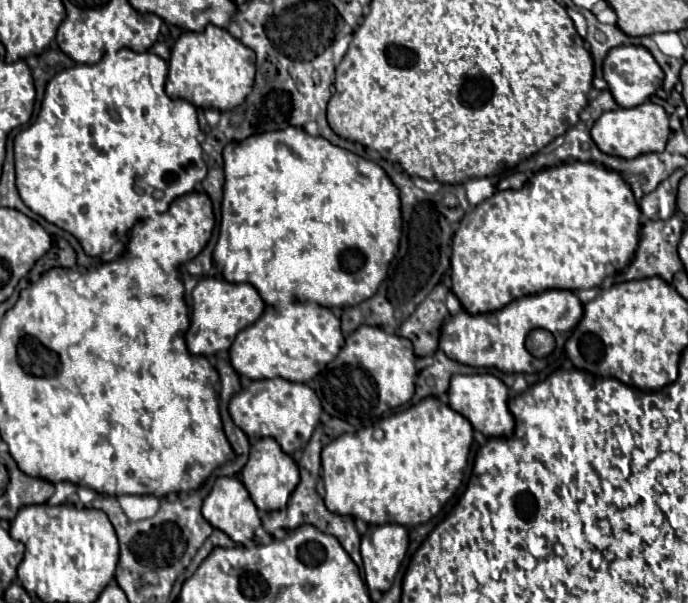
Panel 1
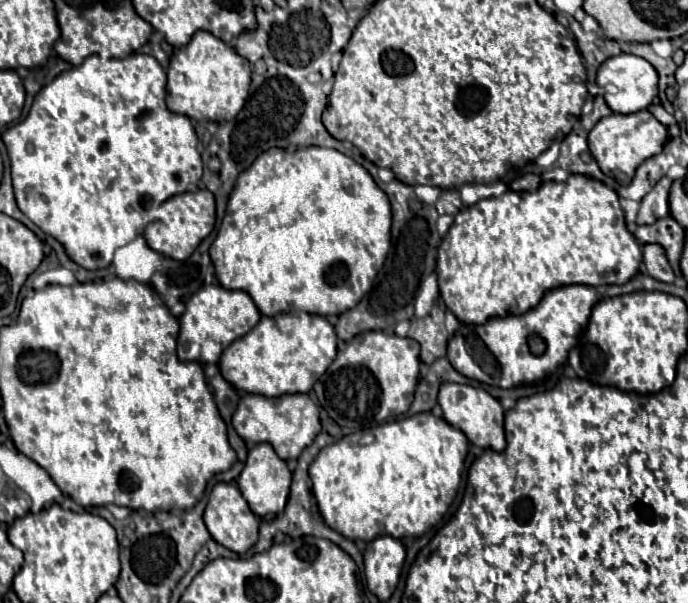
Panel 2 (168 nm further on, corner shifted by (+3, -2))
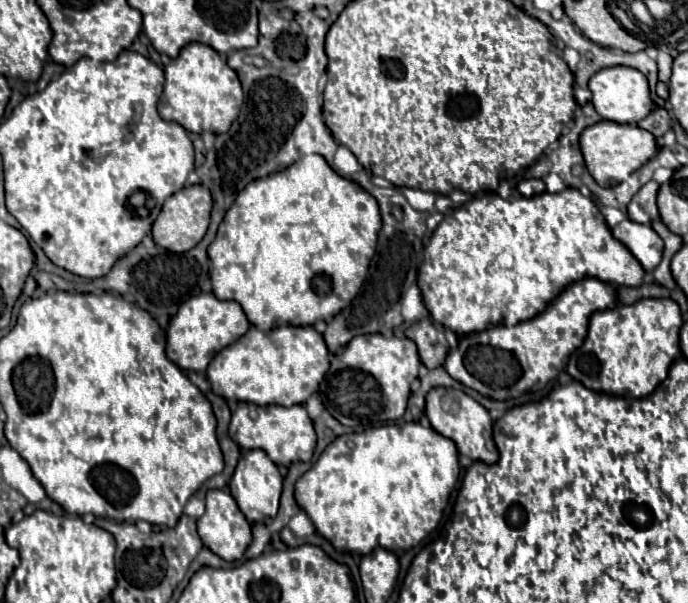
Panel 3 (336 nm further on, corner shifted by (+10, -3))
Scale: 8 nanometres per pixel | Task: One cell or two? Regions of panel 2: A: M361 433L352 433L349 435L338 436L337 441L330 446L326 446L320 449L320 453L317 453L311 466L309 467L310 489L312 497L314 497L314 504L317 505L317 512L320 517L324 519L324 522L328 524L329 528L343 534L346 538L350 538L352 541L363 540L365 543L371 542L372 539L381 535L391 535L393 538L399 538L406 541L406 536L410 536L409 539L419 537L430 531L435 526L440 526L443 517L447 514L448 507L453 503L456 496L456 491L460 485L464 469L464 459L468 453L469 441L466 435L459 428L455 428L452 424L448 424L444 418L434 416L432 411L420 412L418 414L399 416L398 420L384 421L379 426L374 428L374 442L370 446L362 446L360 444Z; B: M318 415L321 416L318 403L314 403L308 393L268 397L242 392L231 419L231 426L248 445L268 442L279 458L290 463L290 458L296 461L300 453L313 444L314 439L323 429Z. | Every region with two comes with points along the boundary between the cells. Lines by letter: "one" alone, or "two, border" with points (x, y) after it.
A: one
B: one

